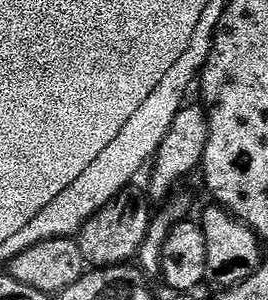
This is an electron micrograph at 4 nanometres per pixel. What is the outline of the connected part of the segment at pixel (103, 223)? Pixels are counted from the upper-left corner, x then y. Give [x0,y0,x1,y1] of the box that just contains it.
[78,185,153,268]

